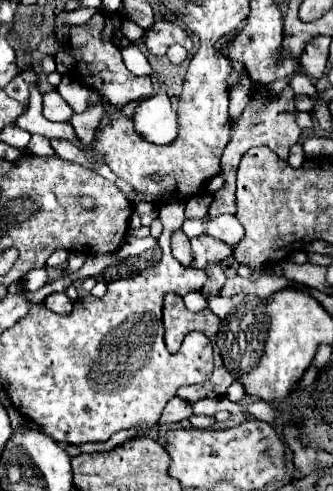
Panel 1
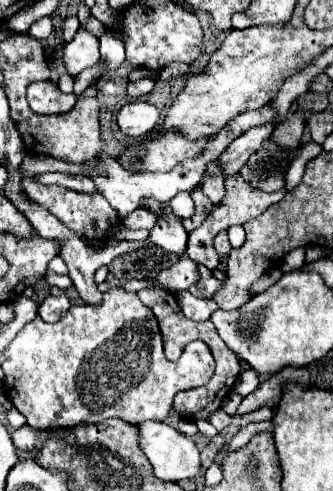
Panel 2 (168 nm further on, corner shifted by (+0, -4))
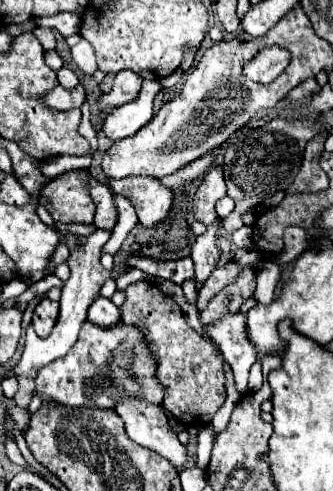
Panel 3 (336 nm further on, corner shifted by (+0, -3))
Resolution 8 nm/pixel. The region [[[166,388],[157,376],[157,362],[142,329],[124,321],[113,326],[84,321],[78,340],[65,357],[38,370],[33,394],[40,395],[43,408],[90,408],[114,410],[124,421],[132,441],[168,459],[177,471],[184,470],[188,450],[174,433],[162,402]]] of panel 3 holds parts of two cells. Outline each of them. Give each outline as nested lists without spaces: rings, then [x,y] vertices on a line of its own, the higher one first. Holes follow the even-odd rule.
[[[84,321],[78,340],[65,357],[38,370],[33,394],[40,395],[43,408],[90,408],[113,410],[123,397],[161,406],[166,388],[157,376],[157,362],[142,329],[124,321],[113,326]]]
[[[125,396],[113,410],[124,421],[126,434],[132,441],[138,443],[141,447],[145,447],[145,449],[159,453],[159,455],[168,459],[177,471],[185,469],[184,463],[188,461],[188,450],[178,441],[177,433],[174,433],[172,426],[169,424],[165,408],[147,404],[143,400],[129,399],[128,396]]]

